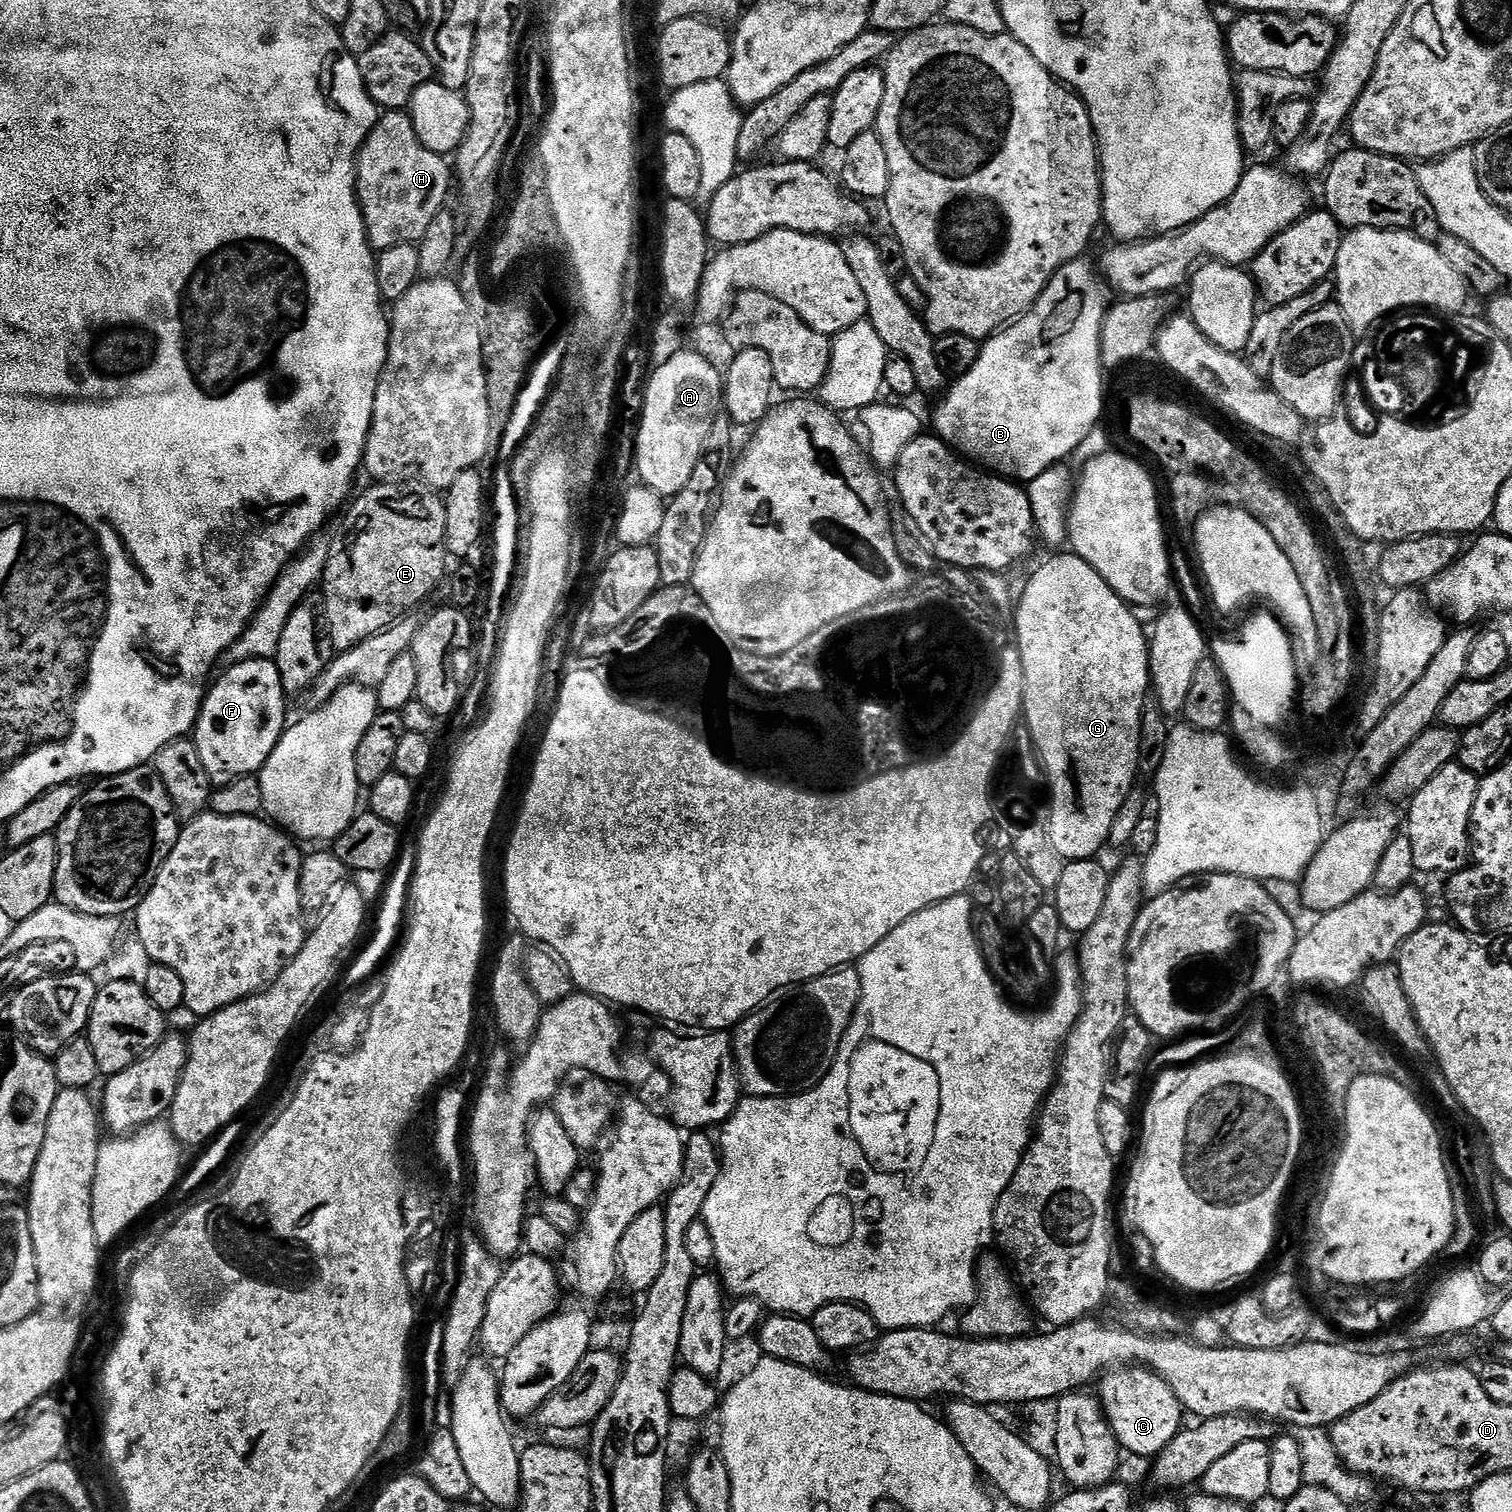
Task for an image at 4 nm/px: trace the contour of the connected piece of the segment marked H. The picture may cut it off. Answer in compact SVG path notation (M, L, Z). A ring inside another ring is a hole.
M388 110L377 119L374 130L366 138L356 161L356 197L364 215L368 243L373 249L383 250L399 244L419 245L420 239L430 230L430 224L440 212L445 211L448 187L454 184L454 172L443 155L426 146L418 138L411 115L404 110Z

